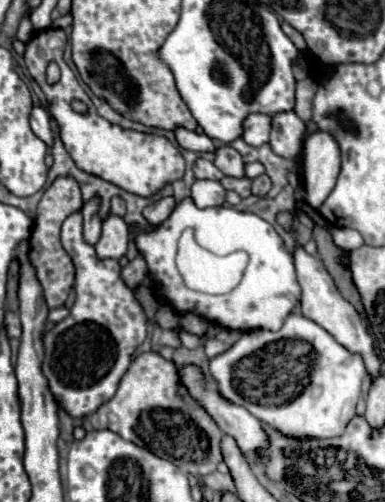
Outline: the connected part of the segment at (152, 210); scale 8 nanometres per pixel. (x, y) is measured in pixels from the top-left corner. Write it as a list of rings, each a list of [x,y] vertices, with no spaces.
[[[164,197],[164,199],[156,201],[154,205],[148,205],[148,207],[142,211],[142,215],[144,215],[144,219],[146,219],[152,227],[158,227],[160,223],[164,223],[164,221],[170,217],[174,205],[176,205],[176,203],[174,203],[174,197]]]

